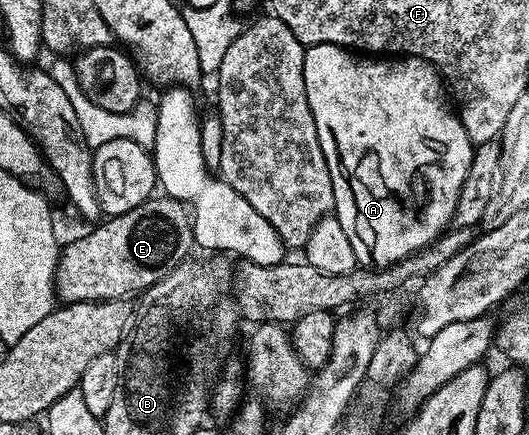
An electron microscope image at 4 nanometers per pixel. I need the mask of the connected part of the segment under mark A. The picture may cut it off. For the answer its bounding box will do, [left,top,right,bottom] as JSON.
[304,44,475,270]

